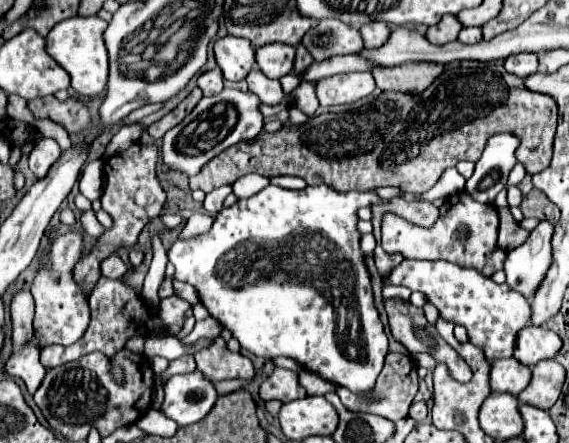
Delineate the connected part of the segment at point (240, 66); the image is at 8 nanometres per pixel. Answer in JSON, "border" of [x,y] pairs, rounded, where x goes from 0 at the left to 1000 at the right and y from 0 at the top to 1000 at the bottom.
{"border":[[[399,79],[374,102],[378,133],[399,183],[424,183],[448,147],[448,111],[424,84]]]}

